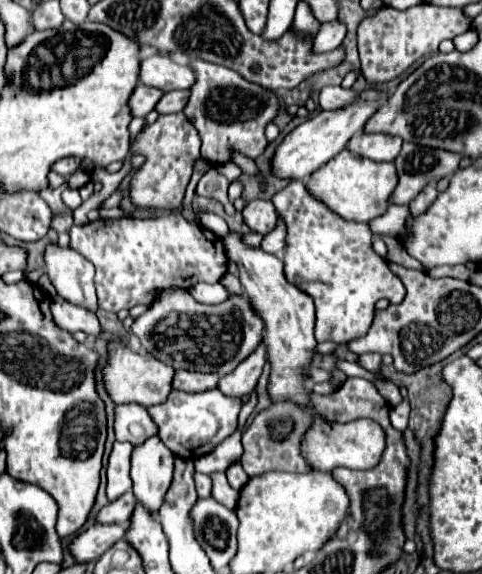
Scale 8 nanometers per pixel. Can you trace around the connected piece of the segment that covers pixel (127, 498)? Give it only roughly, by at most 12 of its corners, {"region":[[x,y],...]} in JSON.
{"region":[[127,491],[99,511],[97,521],[121,523],[131,519],[135,495]]}

